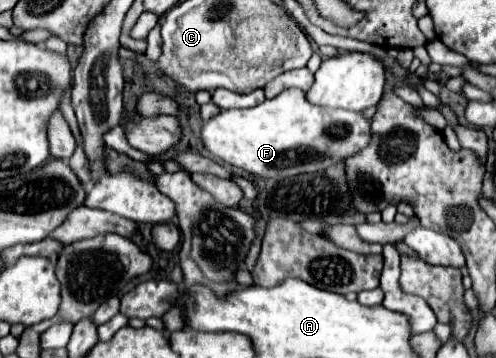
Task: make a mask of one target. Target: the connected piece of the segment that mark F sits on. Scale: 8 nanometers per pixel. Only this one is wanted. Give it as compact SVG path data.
M288 88L254 108L222 110L202 124L200 138L214 158L254 176L280 180L320 172L360 152L370 142L370 122L360 112L314 106L302 90Z

